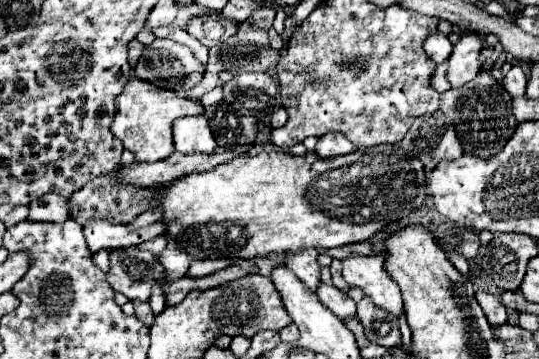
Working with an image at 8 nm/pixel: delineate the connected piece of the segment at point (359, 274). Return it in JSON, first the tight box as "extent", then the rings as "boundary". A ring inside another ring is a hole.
{"extent":[342,255,404,321],"boundary":[[[366,255],[366,257],[348,257],[342,261],[342,277],[350,287],[360,287],[374,305],[382,307],[388,313],[394,313],[400,321],[404,313],[402,293],[398,285],[388,277],[384,269],[384,255]]]}

